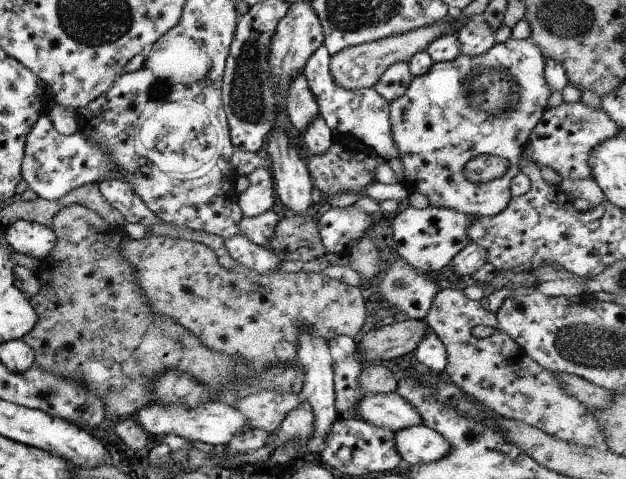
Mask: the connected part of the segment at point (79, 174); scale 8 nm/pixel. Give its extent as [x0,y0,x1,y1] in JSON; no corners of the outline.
[21,114,114,200]

